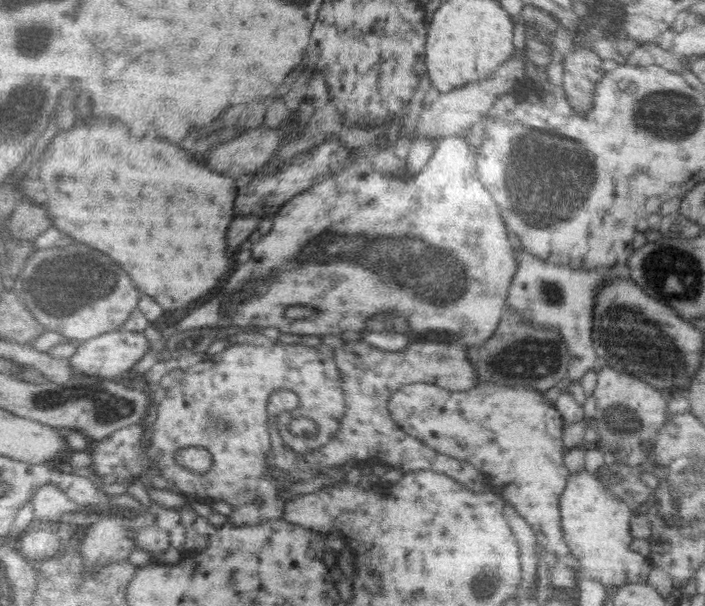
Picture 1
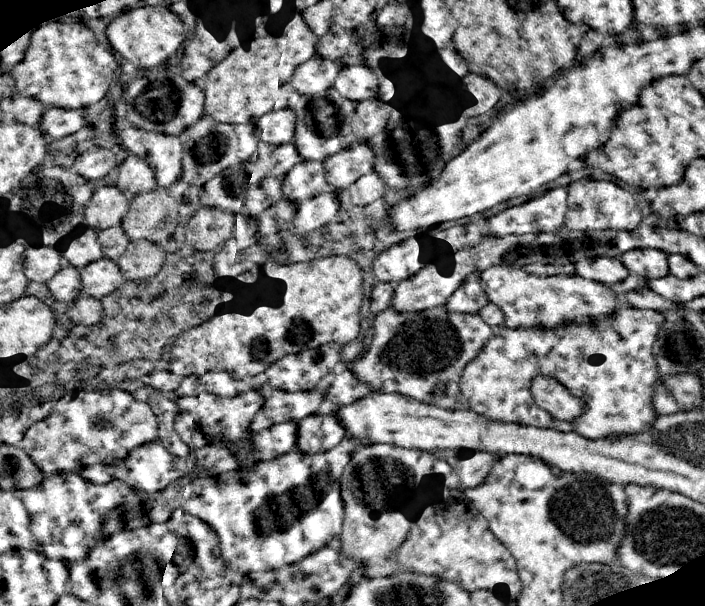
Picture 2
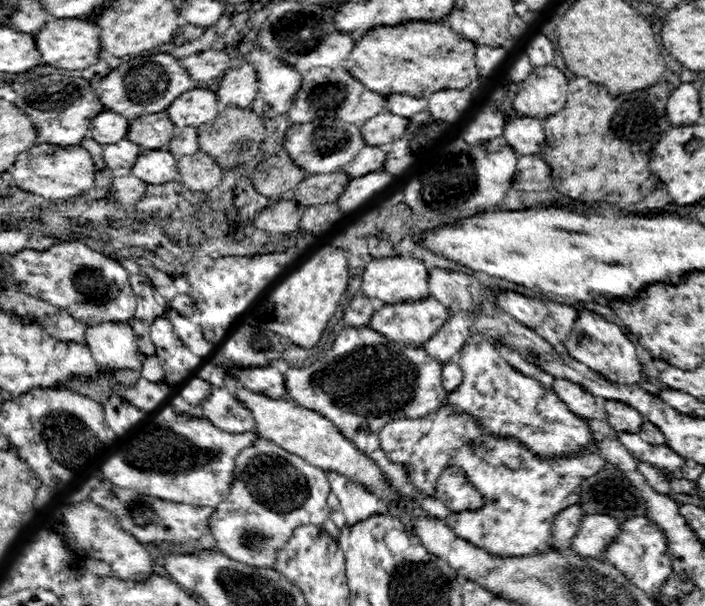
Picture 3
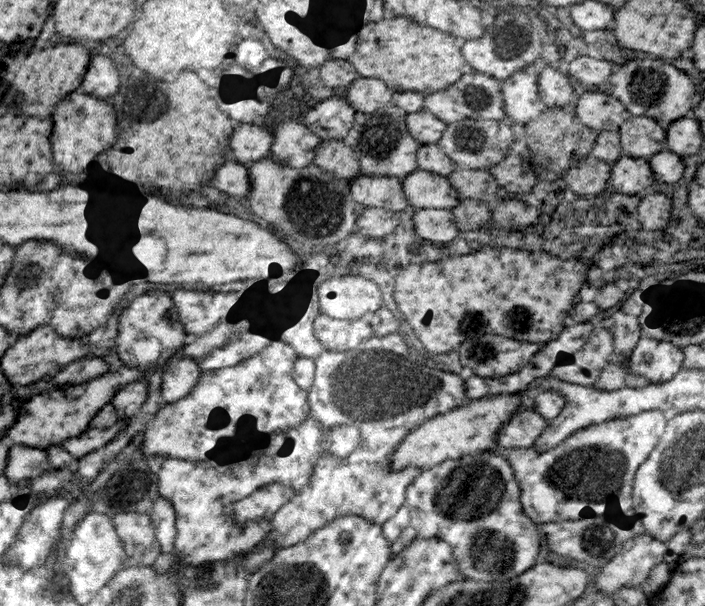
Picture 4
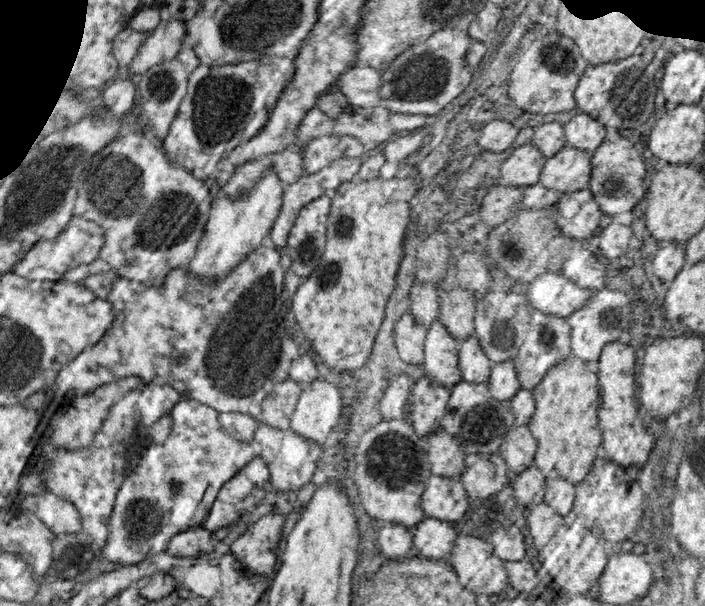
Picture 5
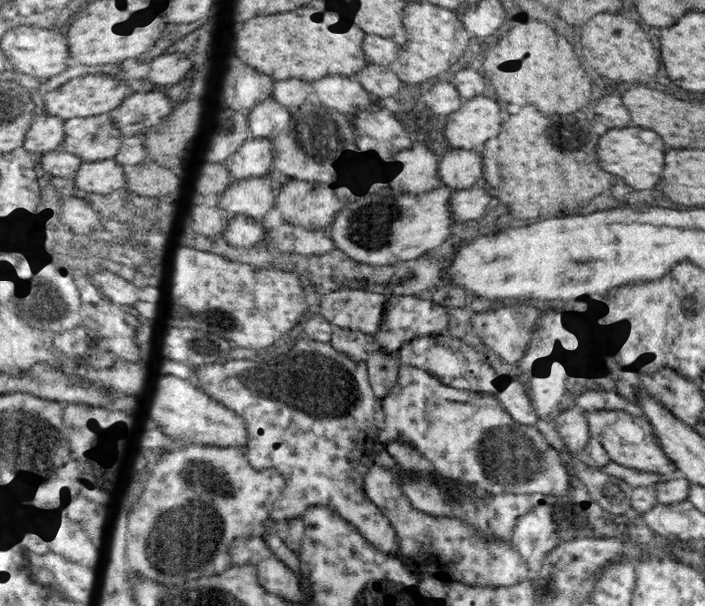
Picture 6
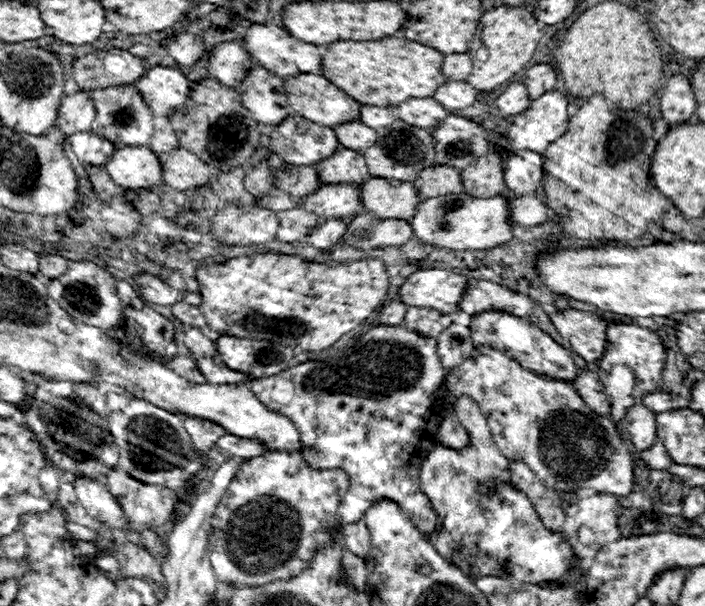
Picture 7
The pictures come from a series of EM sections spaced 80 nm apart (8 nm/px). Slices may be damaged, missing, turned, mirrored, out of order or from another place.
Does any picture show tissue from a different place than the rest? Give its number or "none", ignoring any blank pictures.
1

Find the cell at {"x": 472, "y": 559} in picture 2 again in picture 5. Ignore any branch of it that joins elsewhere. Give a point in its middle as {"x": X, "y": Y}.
{"x": 48, "y": 260}

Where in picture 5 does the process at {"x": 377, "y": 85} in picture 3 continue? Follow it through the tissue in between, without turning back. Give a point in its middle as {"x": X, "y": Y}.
{"x": 564, "y": 423}

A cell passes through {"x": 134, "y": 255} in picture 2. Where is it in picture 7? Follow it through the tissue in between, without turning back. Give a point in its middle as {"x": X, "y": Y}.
{"x": 182, "y": 169}

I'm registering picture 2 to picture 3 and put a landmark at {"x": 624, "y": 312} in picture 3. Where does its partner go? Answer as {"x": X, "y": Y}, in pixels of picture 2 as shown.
{"x": 609, "y": 160}

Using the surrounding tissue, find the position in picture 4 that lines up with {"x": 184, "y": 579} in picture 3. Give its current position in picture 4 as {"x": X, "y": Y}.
{"x": 558, "y": 599}

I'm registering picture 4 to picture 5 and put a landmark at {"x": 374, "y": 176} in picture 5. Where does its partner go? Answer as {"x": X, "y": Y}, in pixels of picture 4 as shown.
{"x": 574, "y": 308}

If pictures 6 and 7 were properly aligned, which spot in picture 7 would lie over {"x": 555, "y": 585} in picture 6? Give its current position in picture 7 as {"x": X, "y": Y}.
{"x": 605, "y": 580}

